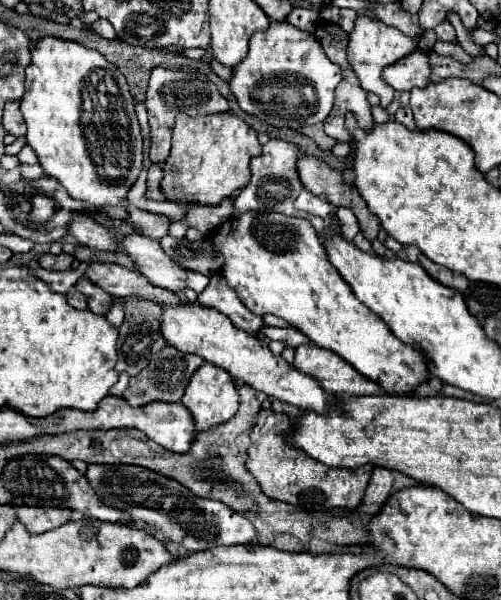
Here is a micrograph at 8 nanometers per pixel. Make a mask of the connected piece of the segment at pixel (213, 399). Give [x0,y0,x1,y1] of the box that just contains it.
[181,362,239,432]

